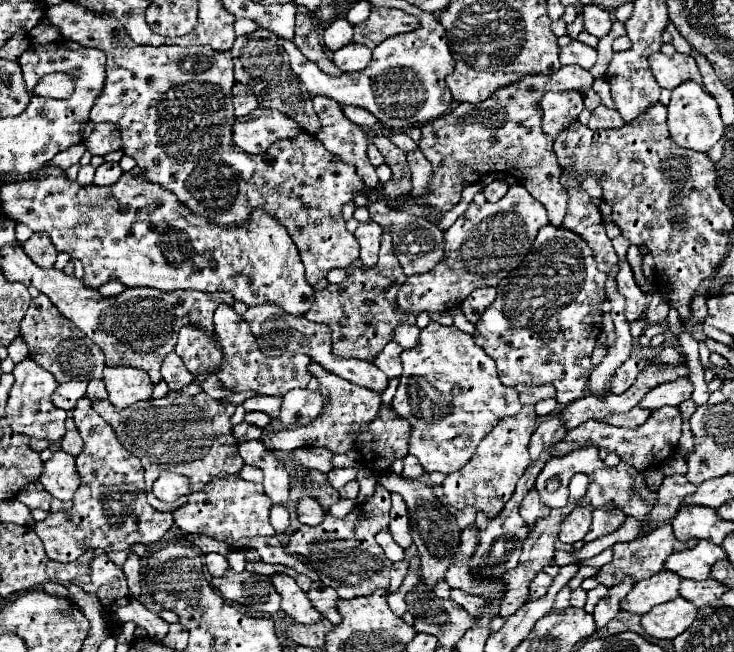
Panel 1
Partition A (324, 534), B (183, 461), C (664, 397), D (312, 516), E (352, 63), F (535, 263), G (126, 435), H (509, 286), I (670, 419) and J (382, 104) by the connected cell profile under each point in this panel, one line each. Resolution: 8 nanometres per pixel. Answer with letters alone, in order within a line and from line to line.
A
B G
C
D
E
F H
I
J

